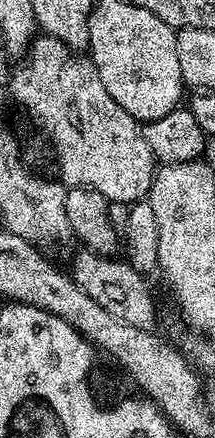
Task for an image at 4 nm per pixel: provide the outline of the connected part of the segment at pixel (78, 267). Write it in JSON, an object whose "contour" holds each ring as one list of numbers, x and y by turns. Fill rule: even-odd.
{"contour":[[85,248,78,250,70,267,72,279,76,281,78,288,82,288,82,292,87,292,93,300,102,304,102,308,106,308,110,316,118,316,118,320,126,320,134,324,134,328,152,330,156,322,156,302,152,299,151,288,148,287,149,279,119,257,107,258]]}

